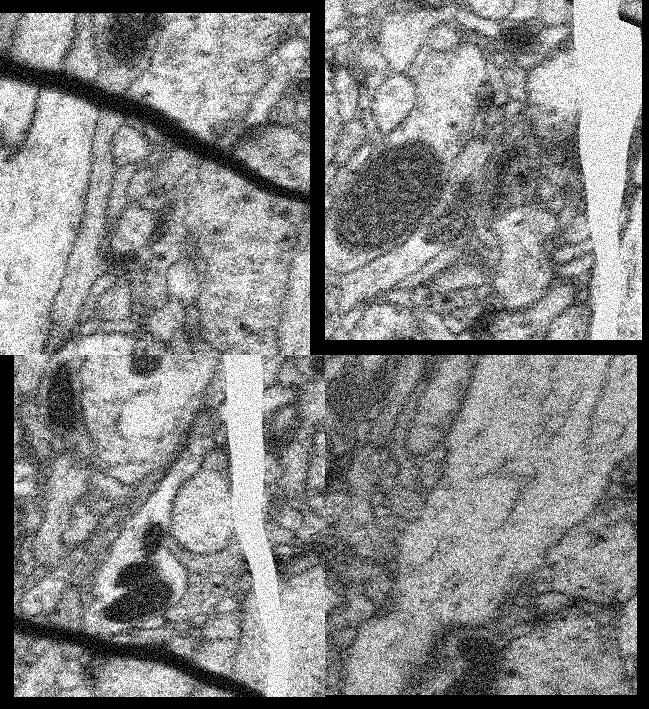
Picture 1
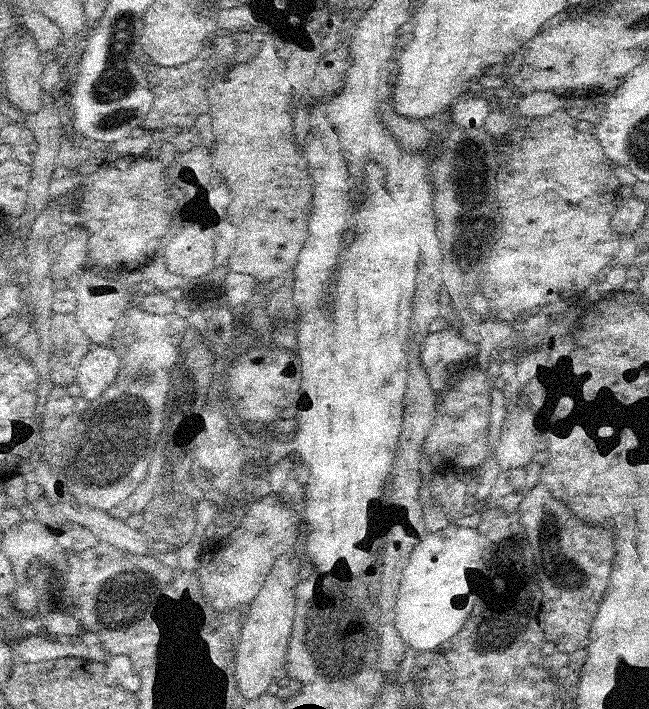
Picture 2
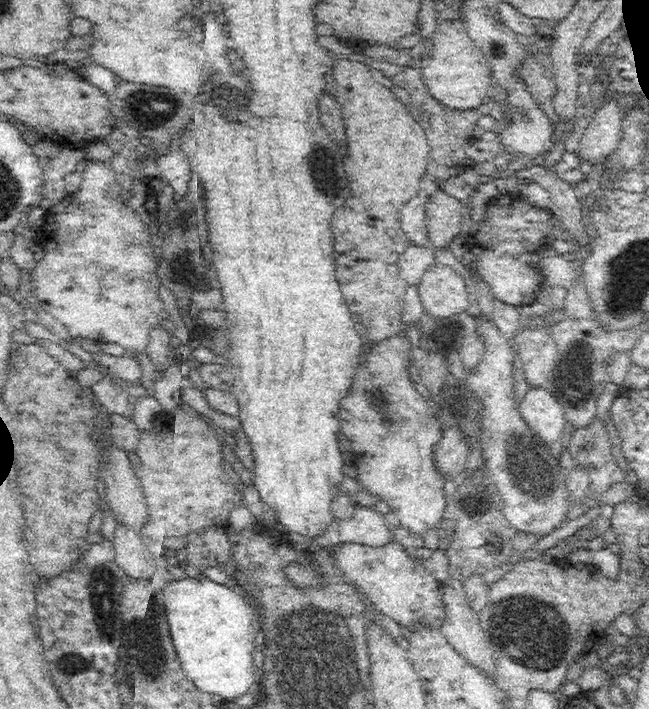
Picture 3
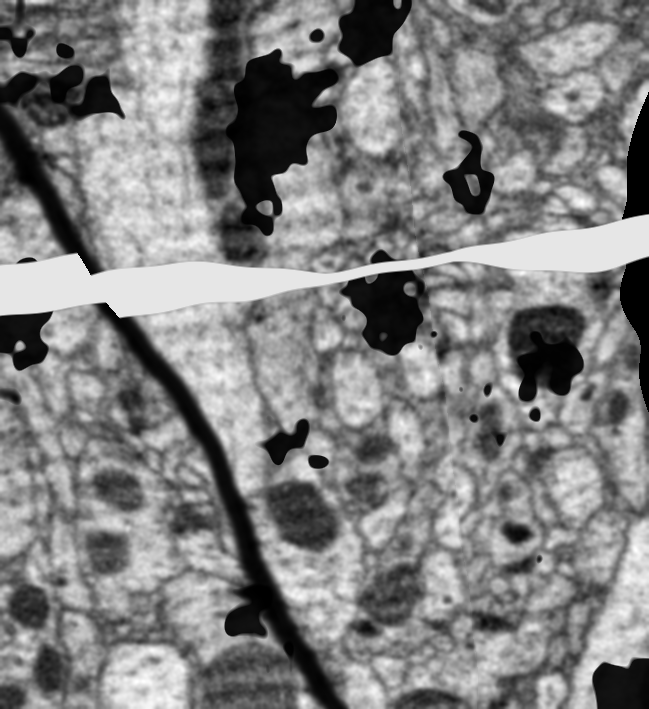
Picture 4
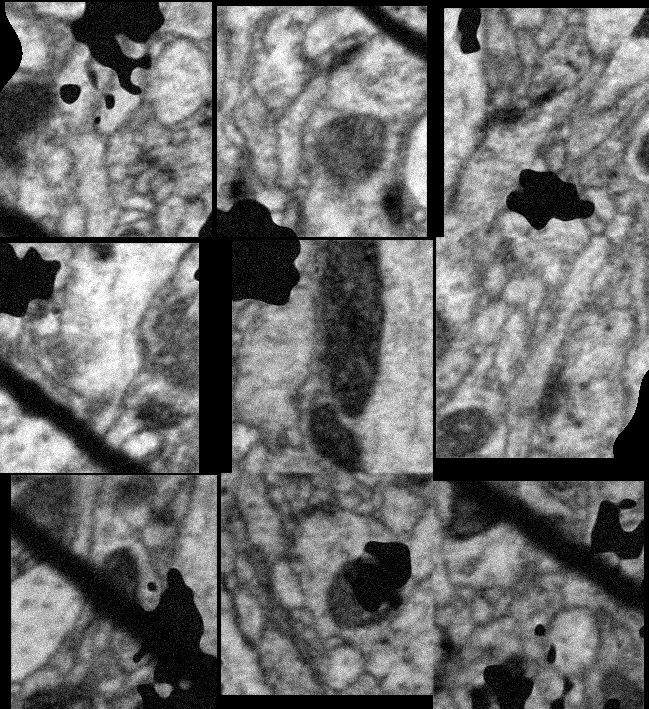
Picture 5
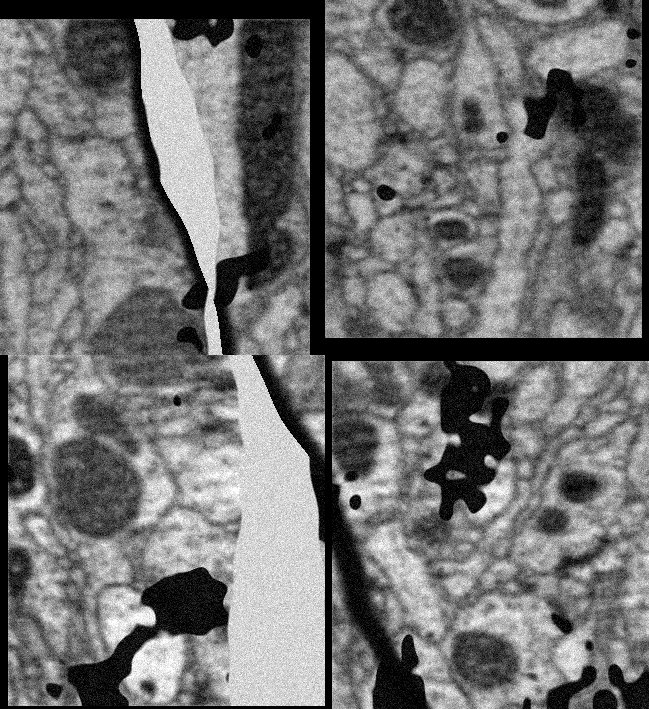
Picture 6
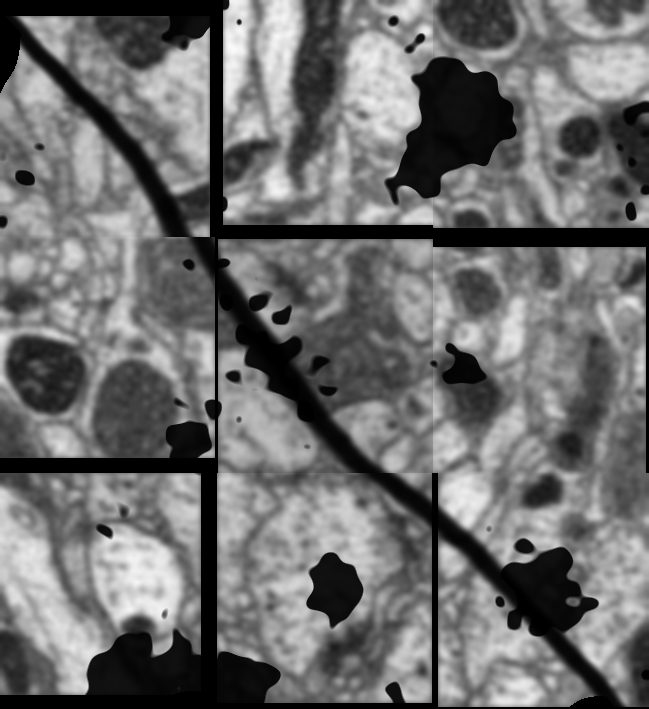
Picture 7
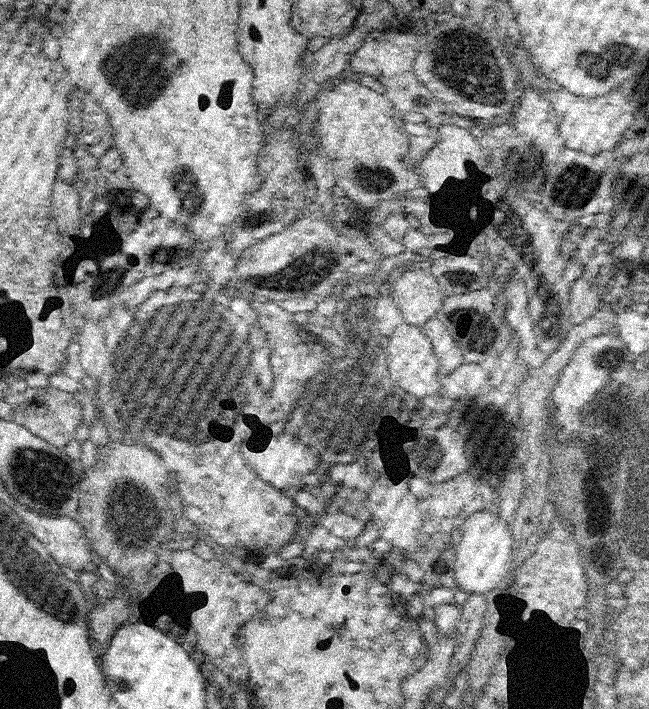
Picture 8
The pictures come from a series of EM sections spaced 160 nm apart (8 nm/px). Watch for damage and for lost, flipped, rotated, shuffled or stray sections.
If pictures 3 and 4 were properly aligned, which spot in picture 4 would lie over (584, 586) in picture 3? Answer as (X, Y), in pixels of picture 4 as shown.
(489, 645)

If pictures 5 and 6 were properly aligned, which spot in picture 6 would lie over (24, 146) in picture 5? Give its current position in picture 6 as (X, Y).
(571, 138)

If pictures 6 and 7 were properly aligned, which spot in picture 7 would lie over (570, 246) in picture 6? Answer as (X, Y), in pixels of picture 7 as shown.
(584, 272)

